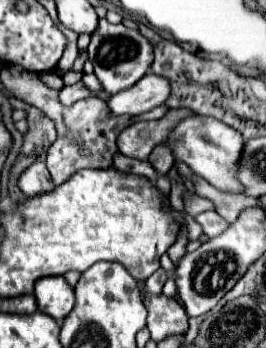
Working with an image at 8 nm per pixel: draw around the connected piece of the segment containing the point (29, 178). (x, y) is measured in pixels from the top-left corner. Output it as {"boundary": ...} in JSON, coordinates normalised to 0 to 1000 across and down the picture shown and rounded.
{"boundary":[[[128,466],[105,489],[90,489],[75,517],[68,517],[68,534],[105,569],[150,563],[150,557],[173,557],[173,552],[203,546],[188,494],[180,494],[165,466]]]}

